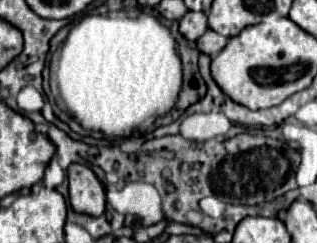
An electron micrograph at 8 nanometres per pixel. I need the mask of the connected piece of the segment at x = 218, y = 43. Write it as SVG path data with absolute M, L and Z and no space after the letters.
M206 30L206 34L202 34L202 38L198 38L198 42L196 42L196 46L198 46L198 50L200 52L204 52L204 54L208 54L208 56L216 56L224 46L226 46L226 38L222 38L220 34L216 34L214 30Z

